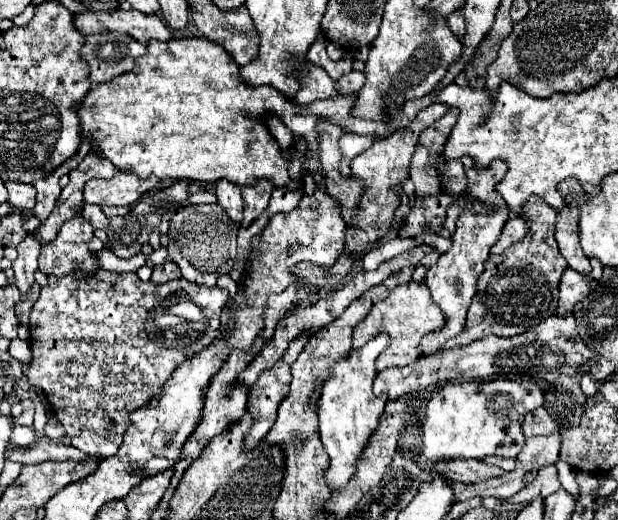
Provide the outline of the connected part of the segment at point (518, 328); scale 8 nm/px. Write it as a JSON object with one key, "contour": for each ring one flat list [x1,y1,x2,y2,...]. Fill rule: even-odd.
{"contour":[[531,197,521,217,529,223,527,235,521,241,513,243,509,249,505,249,503,255,491,255,485,261,485,269,477,281,477,293,467,313,467,327,459,337,447,341,443,349,469,345,487,335,521,335,529,329,535,329,541,321,557,313,559,279,567,267,567,261,563,259,555,243,557,211,545,205,541,197]]}

